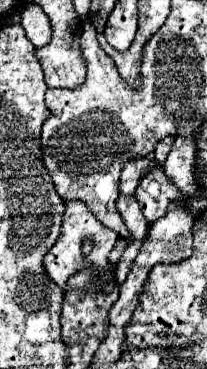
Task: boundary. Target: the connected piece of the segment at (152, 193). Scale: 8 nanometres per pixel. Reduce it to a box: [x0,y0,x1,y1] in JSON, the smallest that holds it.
[134,165,178,223]

